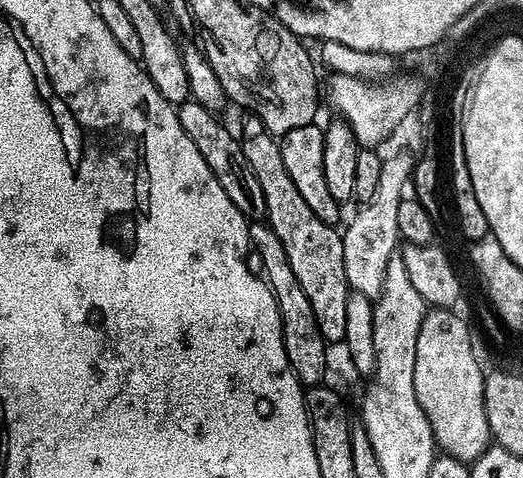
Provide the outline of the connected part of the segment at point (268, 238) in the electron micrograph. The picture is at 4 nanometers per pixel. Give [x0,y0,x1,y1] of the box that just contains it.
[250,223,329,387]

